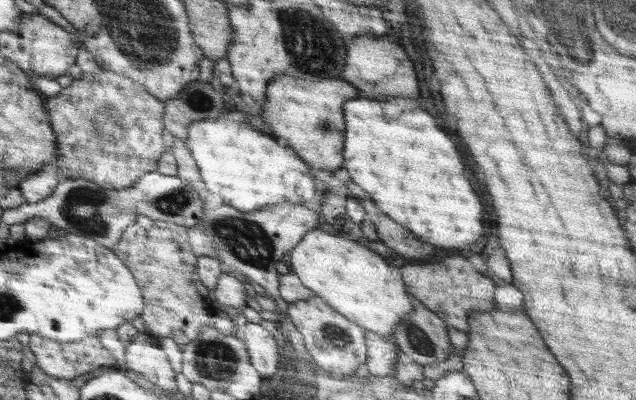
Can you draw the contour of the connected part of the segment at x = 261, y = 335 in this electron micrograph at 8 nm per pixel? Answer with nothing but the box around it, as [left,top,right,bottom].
[239,322,280,376]

